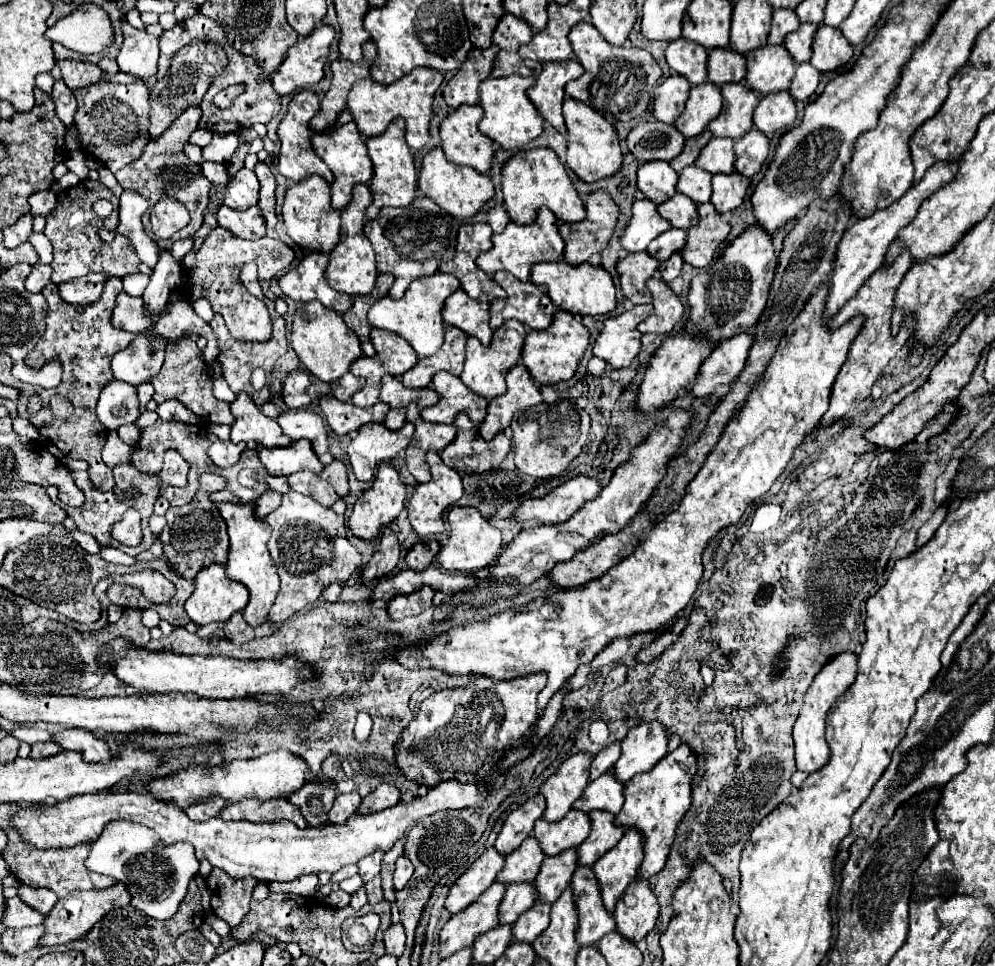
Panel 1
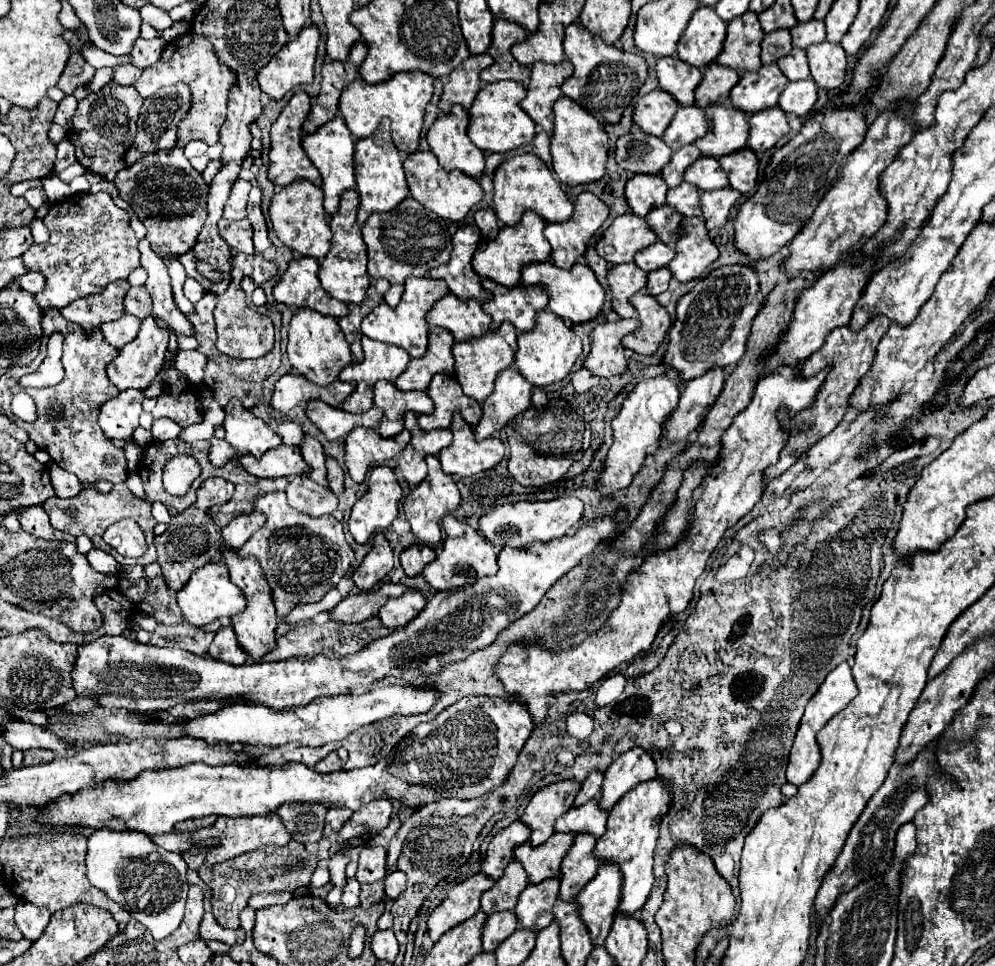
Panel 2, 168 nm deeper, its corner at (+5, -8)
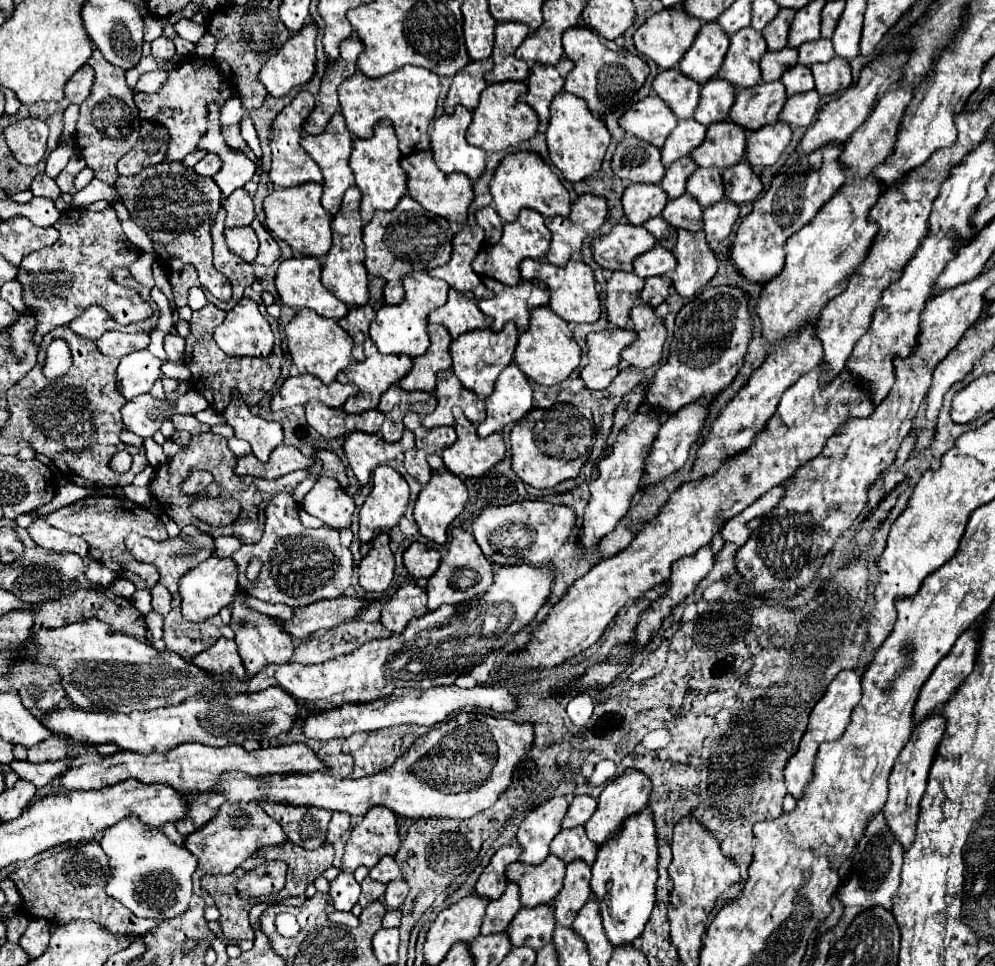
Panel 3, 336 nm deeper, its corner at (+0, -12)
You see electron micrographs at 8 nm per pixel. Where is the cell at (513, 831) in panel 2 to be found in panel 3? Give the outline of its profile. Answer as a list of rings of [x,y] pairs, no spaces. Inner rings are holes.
[[[508,844],[508,846],[502,846],[490,860],[490,864],[484,868],[484,872],[480,874],[478,882],[476,882],[476,894],[482,894],[482,896],[488,896],[492,900],[500,898],[502,892],[506,890],[508,886],[508,880],[506,880],[506,868],[508,864],[516,862],[522,854],[522,848],[516,846],[516,844]]]

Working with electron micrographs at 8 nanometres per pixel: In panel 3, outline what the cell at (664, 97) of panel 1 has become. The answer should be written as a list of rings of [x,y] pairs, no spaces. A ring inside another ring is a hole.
[[[648,96],[640,102],[636,102],[622,118],[620,126],[638,136],[640,140],[646,140],[654,144],[656,148],[662,148],[666,136],[672,132],[672,128],[678,124],[674,112],[670,112],[670,106],[660,100],[660,96]]]

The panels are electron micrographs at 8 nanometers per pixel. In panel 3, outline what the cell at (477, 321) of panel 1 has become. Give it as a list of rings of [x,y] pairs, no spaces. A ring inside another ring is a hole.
[[[456,290],[448,292],[448,302],[444,306],[430,312],[428,322],[446,326],[452,338],[458,338],[460,334],[470,330],[490,326],[490,320],[478,308],[478,300],[474,298],[474,294],[464,294]]]

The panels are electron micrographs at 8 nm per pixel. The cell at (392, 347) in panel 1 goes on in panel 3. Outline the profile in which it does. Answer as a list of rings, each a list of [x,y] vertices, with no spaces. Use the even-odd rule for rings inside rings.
[[[370,338],[364,342],[364,354],[366,354],[364,362],[352,362],[338,376],[340,382],[354,384],[358,388],[358,392],[354,396],[350,396],[350,400],[346,400],[346,404],[344,404],[344,410],[350,412],[350,414],[362,414],[366,410],[376,408],[378,400],[380,400],[380,394],[386,392],[392,384],[398,384],[398,380],[402,376],[406,376],[406,372],[410,372],[410,368],[412,368],[412,358],[410,356],[406,356],[406,354],[380,354]]]

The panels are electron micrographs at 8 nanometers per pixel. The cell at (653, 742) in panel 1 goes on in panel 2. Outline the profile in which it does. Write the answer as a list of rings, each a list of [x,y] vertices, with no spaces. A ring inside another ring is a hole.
[[[633,748],[621,754],[619,760],[607,768],[601,786],[601,810],[611,810],[623,794],[627,794],[637,784],[649,782],[653,778],[657,778],[655,762],[643,748]]]

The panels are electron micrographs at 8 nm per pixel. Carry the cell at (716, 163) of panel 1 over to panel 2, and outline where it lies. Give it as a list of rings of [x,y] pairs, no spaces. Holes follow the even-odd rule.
[[[701,156],[697,162],[693,162],[683,176],[685,182],[701,188],[701,190],[719,190],[719,188],[727,188],[727,176],[721,170],[719,162],[709,158],[709,156]]]

